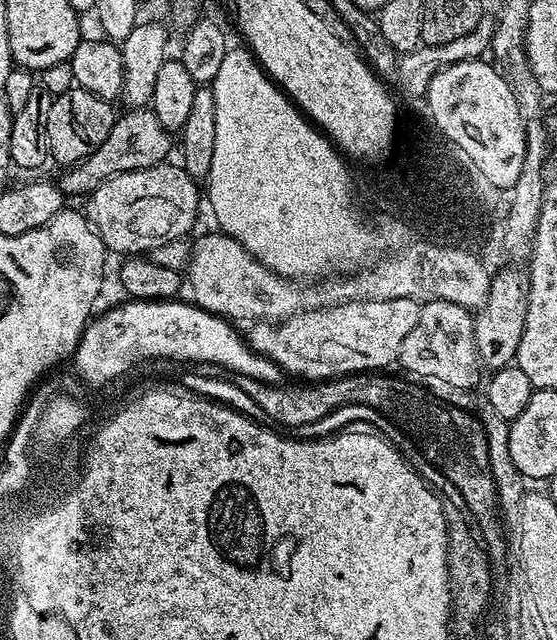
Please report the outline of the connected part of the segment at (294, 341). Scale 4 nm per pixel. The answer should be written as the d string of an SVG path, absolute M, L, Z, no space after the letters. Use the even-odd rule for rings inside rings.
M393 299L391 301L349 301L341 305L332 307L322 307L316 311L302 311L293 317L283 319L279 323L269 323L266 321L255 321L250 324L251 332L245 335L245 339L251 342L251 347L259 355L264 355L271 363L276 363L283 371L288 371L291 375L300 375L298 378L303 381L322 381L324 379L338 379L340 377L351 377L356 373L375 373L380 369L387 369L390 363L394 364L401 353L401 345L405 345L405 337L409 337L409 332L413 330L413 325L417 325L420 304L413 299Z

